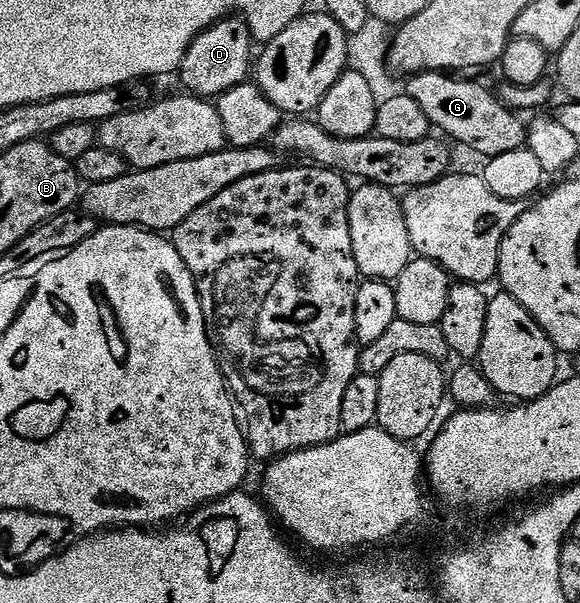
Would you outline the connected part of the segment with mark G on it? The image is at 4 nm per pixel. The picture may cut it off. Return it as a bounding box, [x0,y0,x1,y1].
[406,72,528,158]

